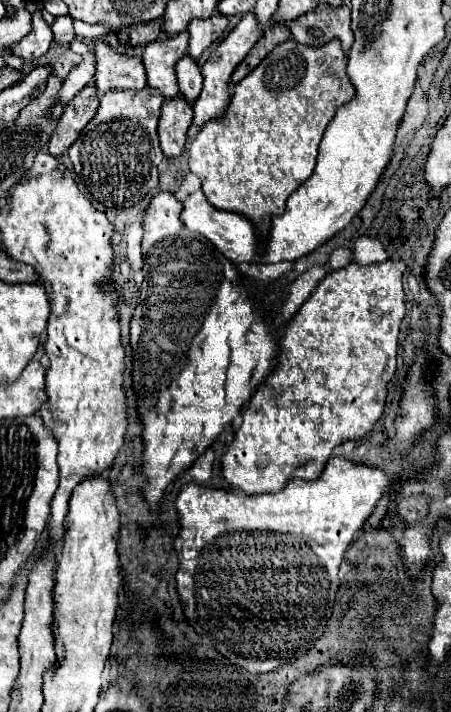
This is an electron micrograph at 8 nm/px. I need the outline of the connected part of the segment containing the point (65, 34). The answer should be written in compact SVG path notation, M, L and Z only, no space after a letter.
M60 16L56 18L54 26L52 26L52 32L54 32L54 42L64 46L64 44L70 44L74 40L74 28L72 28L72 18L70 16Z

